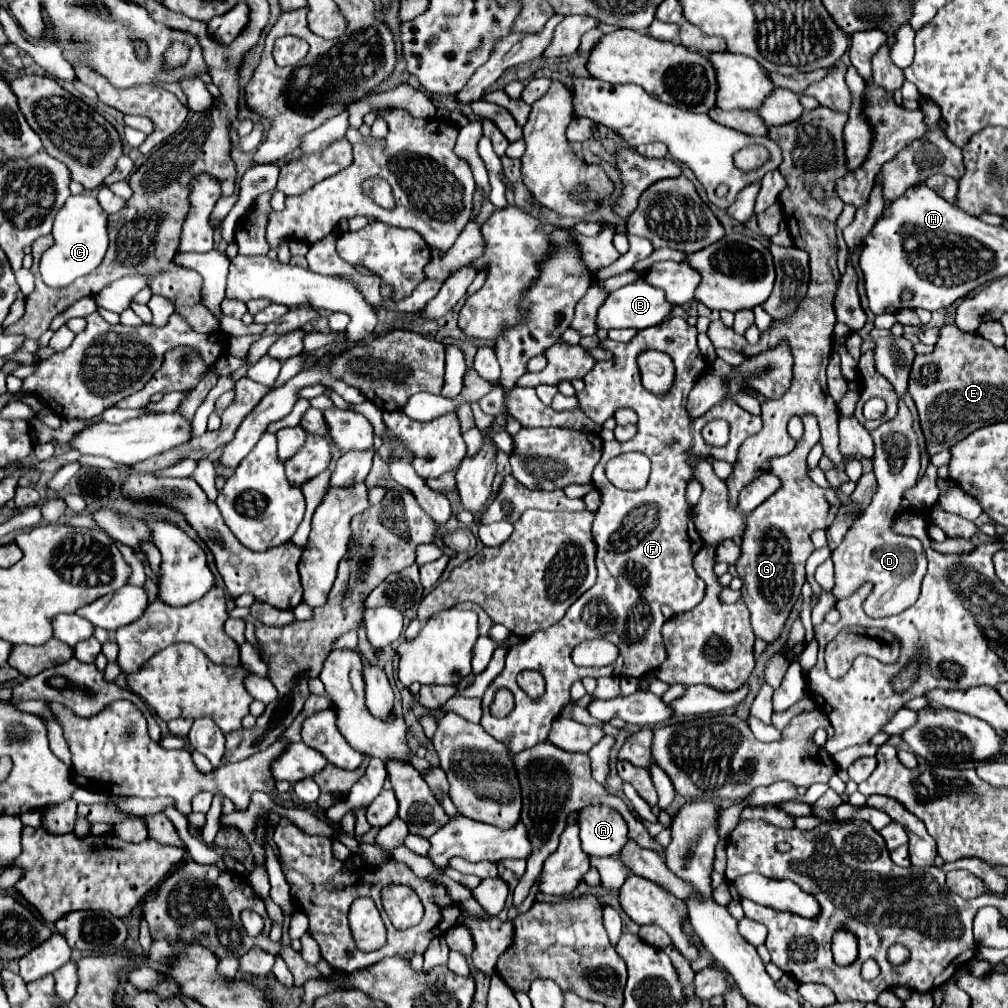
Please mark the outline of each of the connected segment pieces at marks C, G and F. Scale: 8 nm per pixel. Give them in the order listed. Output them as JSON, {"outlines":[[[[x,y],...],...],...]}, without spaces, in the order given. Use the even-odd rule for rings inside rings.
{"outlines":[[[[94,193],[72,195],[54,217],[54,245],[40,259],[40,273],[46,285],[66,287],[97,268],[108,249],[108,215],[98,205]]],[[[804,415],[802,421],[804,435],[800,441],[796,441],[792,453],[770,459],[770,473],[774,473],[782,485],[772,497],[768,497],[748,515],[740,545],[742,553],[736,561],[736,571],[742,579],[742,601],[750,611],[752,629],[756,637],[762,637],[766,641],[778,637],[788,613],[800,597],[800,589],[806,581],[804,565],[814,551],[810,533],[816,529],[828,529],[840,505],[834,491],[818,487],[806,475],[806,457],[810,449],[820,441],[820,429],[814,415]]],[[[670,317],[658,323],[656,327],[638,331],[636,337],[628,343],[612,341],[610,337],[600,339],[600,347],[604,351],[610,351],[612,359],[596,361],[592,371],[588,371],[584,377],[584,391],[576,393],[580,409],[594,422],[597,416],[607,416],[620,407],[634,409],[638,413],[638,433],[626,443],[604,443],[602,459],[592,475],[592,481],[602,495],[602,503],[596,511],[596,519],[592,525],[592,537],[598,551],[596,585],[572,603],[562,621],[558,621],[546,631],[536,631],[534,635],[526,637],[520,645],[510,647],[506,655],[506,667],[488,685],[482,697],[480,725],[494,739],[504,741],[504,745],[510,747],[512,753],[530,749],[546,741],[550,723],[560,715],[560,709],[570,703],[570,687],[574,681],[596,675],[642,677],[646,673],[652,673],[654,667],[660,667],[660,663],[666,659],[664,639],[660,633],[666,619],[660,607],[668,605],[676,613],[686,613],[704,599],[706,583],[692,569],[692,559],[696,551],[700,551],[702,541],[694,527],[690,505],[684,497],[686,485],[692,481],[694,467],[688,463],[688,457],[714,457],[734,465],[738,447],[744,443],[744,439],[760,431],[762,421],[760,417],[750,415],[748,411],[738,407],[734,401],[716,405],[714,411],[704,413],[696,421],[688,419],[686,397],[696,385],[696,381],[708,371],[708,363],[704,363],[698,351],[696,335],[696,327],[690,327],[682,317]],[[646,349],[664,351],[676,365],[674,385],[662,397],[646,391],[640,383],[636,357]],[[712,419],[724,419],[730,425],[730,439],[724,447],[712,447],[702,439],[700,431]],[[626,451],[640,451],[652,461],[648,485],[640,491],[616,489],[612,483],[608,483],[604,475],[606,461]],[[592,637],[604,637],[618,645],[618,661],[610,667],[576,667],[572,663],[572,649],[580,641]],[[524,669],[536,669],[544,675],[546,693],[540,697],[540,701],[530,701],[530,697],[516,685],[516,675]],[[500,687],[508,687],[516,699],[512,713],[504,719],[492,717],[488,709],[494,699],[494,693]]]]}

